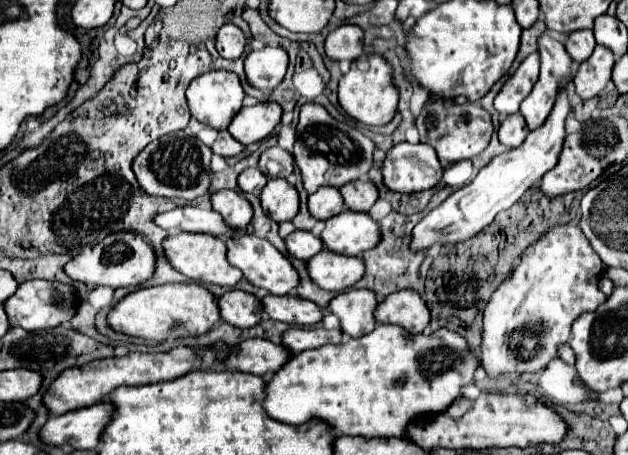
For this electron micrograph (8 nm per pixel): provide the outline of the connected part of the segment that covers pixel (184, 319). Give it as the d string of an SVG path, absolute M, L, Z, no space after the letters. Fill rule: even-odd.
M168 283L168 285L158 285L158 287L142 287L136 289L132 293L128 293L126 297L122 297L112 311L108 313L108 325L116 331L116 333L124 333L124 335L132 335L132 337L140 337L140 339L148 339L148 341L166 341L170 339L170 335L174 337L198 337L202 333L206 333L216 321L220 321L220 313L218 313L218 303L214 301L212 293L206 291L202 285L196 283Z

